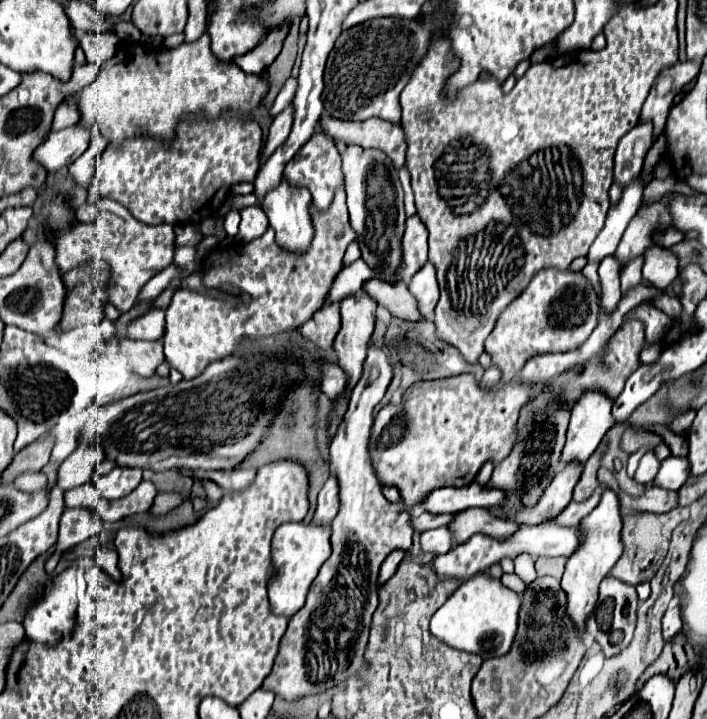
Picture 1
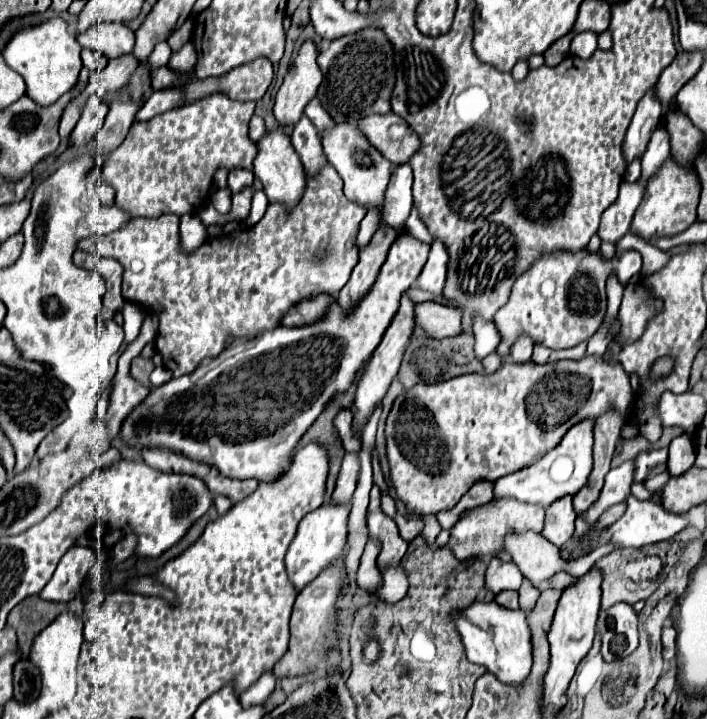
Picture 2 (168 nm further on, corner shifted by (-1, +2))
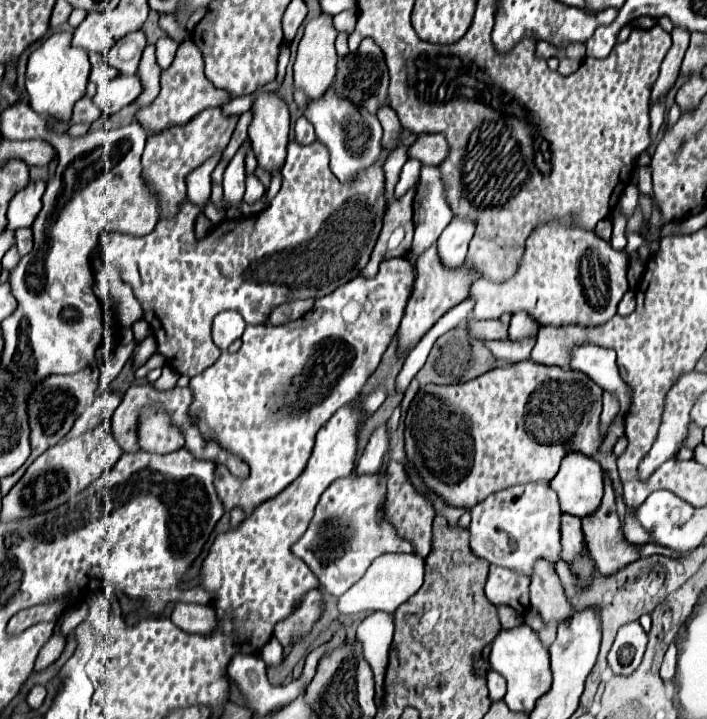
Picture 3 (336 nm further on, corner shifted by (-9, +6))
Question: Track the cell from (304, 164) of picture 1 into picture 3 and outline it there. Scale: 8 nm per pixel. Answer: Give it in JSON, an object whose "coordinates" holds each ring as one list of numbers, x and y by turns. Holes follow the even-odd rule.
{"coordinates":[[300,117,298,121,296,121,296,125,294,125,294,139,296,139,296,143,300,143,300,145,310,145,310,143,314,143,316,141,316,135,314,135,314,127,310,125,310,121,306,119,306,117]]}

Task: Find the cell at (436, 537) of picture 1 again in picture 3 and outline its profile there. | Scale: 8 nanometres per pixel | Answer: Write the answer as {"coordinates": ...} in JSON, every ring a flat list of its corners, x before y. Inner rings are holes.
{"coordinates":[[524,483,492,493,482,503,472,507,470,547,476,557,492,565,512,569,518,575,532,577,534,563,546,559,556,565,560,559,560,505,556,491,548,483]]}

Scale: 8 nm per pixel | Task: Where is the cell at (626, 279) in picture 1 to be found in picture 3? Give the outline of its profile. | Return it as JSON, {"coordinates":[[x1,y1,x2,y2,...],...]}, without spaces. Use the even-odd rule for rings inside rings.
{"coordinates":[[550,219,536,225,534,233,528,237,526,253,520,259,520,265,512,279,504,283,494,283,488,279,478,279,470,288,470,297,475,299,474,315,478,320,498,319,502,313,518,313,526,311,538,325,602,325,610,317,614,317,616,307,624,293,630,289,626,271,628,271,628,253,616,251,604,239,600,239,592,229,584,229,576,225,576,221,560,221]]}

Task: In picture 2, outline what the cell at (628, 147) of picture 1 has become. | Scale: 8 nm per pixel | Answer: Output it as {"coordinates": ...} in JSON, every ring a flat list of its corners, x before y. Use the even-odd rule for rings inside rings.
{"coordinates":[[650,89,644,99,640,99,636,113,632,117,632,123,624,137,624,159,626,163,632,163,634,159,644,155,644,149,648,147,648,137,652,137,652,129,656,129,658,121,662,117,662,109,658,99,654,97,654,91]]}

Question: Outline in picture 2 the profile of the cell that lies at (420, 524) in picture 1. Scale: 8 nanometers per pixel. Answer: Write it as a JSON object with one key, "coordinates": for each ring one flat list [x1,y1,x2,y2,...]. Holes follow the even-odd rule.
{"coordinates":[[572,497,554,501,552,505,546,507,546,521,542,535,556,547,562,547,574,533,574,521,576,521,576,511,572,507]]}

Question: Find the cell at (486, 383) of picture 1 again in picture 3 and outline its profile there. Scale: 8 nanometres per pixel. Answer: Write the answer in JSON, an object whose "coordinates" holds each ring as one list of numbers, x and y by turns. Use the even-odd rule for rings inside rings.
{"coordinates":[[526,337,522,341,484,341,484,345,498,357,512,363,530,359,530,351,536,343,536,337]]}

